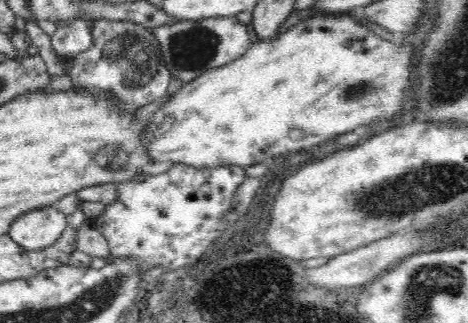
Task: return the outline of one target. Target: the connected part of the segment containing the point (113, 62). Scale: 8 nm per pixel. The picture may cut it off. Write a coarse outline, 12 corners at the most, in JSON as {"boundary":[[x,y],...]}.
{"boundary":[[109,19],[74,56],[73,89],[133,113],[172,74],[151,28]]}

